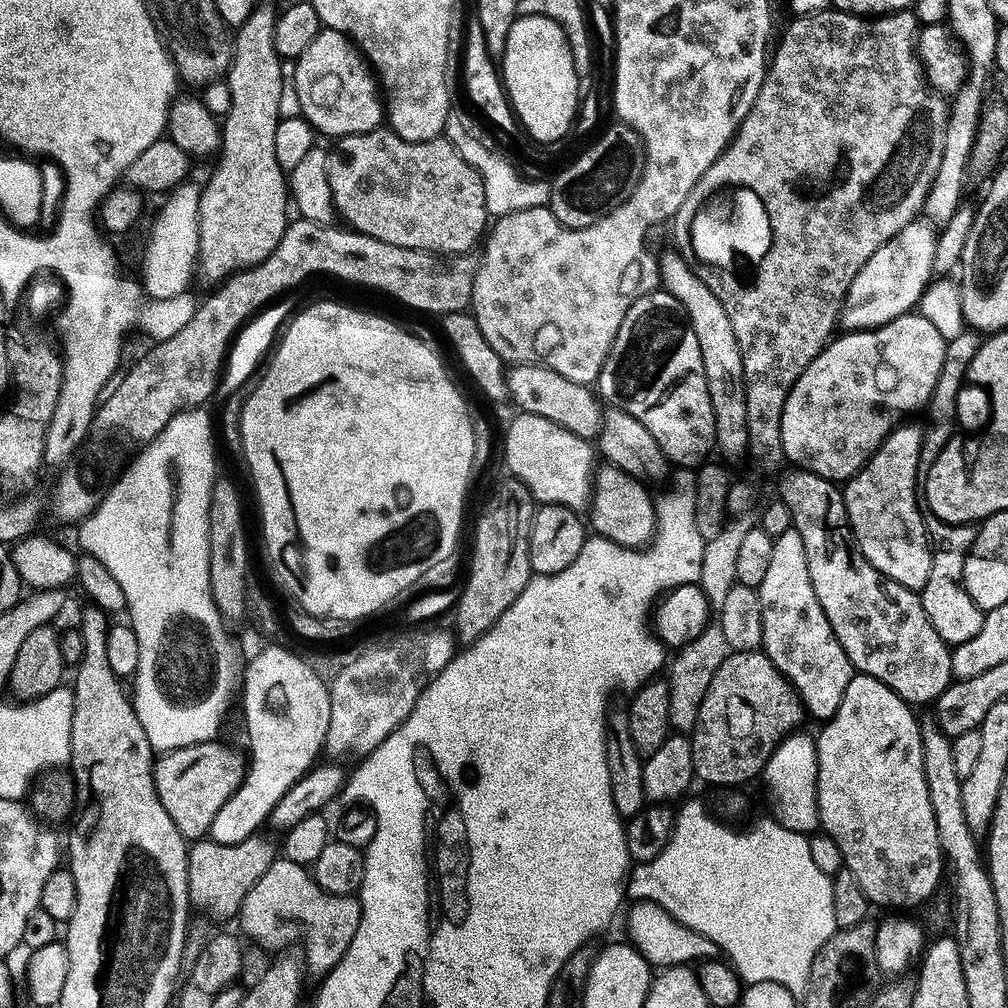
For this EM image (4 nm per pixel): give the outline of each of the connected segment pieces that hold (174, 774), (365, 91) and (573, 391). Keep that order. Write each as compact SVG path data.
M215 740L165 753L153 767L159 800L189 842L199 842L211 833L214 820L247 776L245 757L243 760L236 751L220 743Z
M323 29L294 67L299 111L321 137L341 140L346 136L375 132L383 125L386 110L379 83L365 55L347 36Z
M533 364L511 367L507 379L509 401L515 403L521 413L548 418L584 440L593 441L599 437L604 408L599 397L587 385L570 382L568 378L555 374L554 370Z

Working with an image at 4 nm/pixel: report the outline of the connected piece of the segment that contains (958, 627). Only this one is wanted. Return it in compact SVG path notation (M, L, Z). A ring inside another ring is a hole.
M933 515L927 517L926 527L930 537L932 565L930 566L930 582L926 582L923 592L919 595L922 606L938 635L949 647L957 648L980 634L986 615L974 604L974 598L966 594L964 585L966 558L980 530L975 524L947 524Z

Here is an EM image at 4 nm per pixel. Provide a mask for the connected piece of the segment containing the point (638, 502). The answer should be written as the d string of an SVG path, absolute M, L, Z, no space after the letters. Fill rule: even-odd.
M604 466L595 473L590 505L590 528L601 540L609 540L627 548L647 548L656 537L656 505L654 496L635 476L627 476L620 468Z

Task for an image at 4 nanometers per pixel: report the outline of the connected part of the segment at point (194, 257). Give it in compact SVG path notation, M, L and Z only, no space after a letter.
M188 180L177 187L168 197L148 240L148 254L144 258L143 291L153 301L178 298L193 286L192 275L198 272L200 220L199 210L203 185Z

